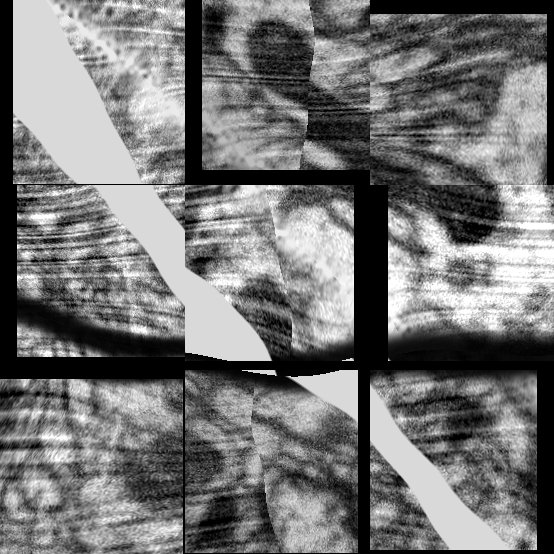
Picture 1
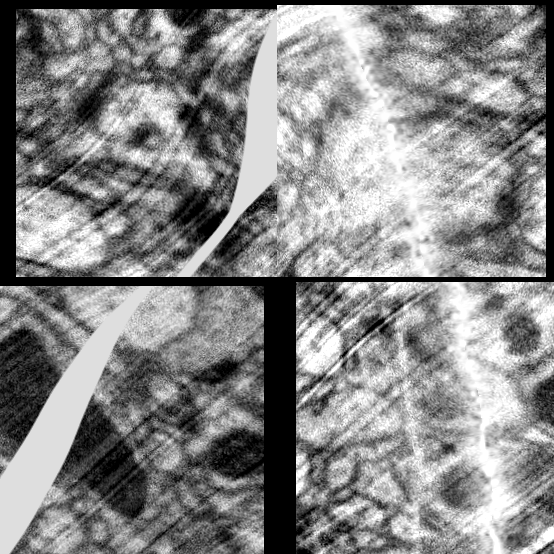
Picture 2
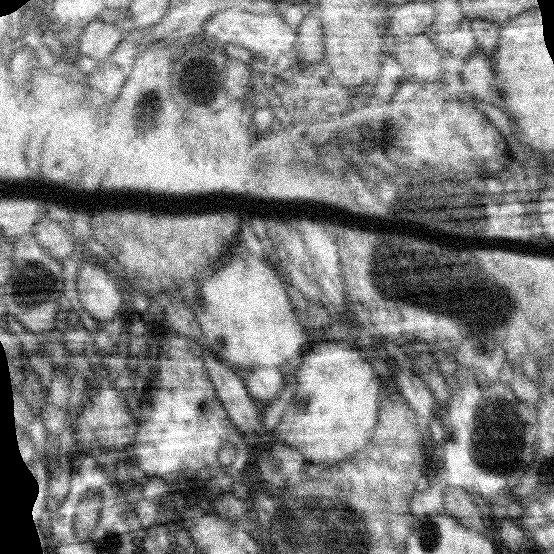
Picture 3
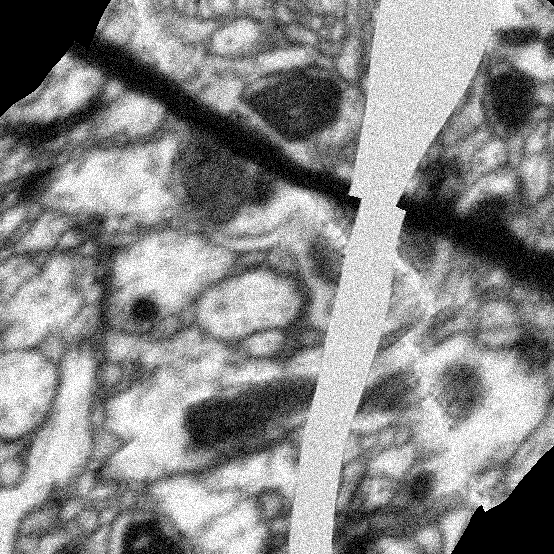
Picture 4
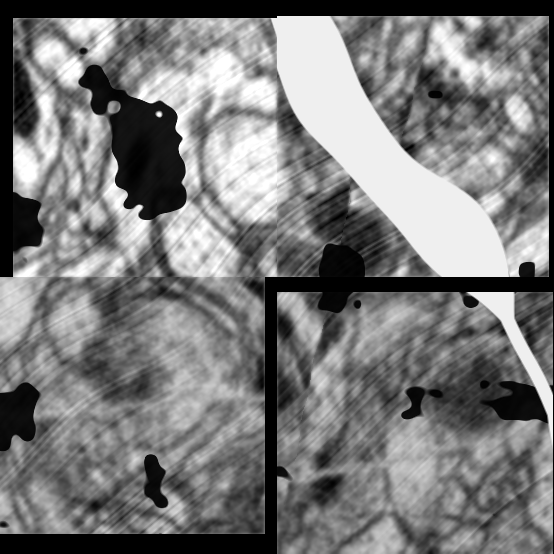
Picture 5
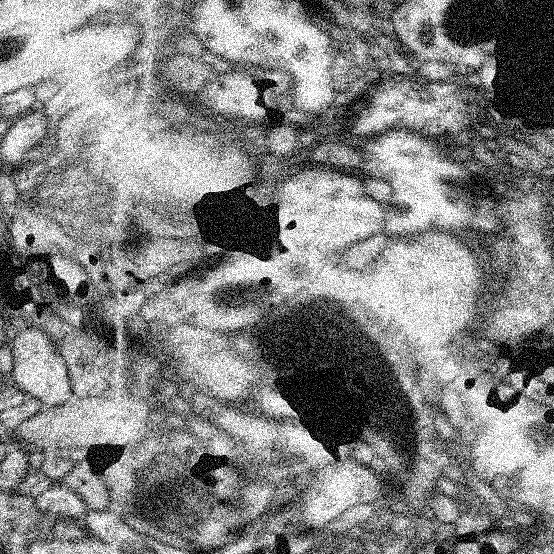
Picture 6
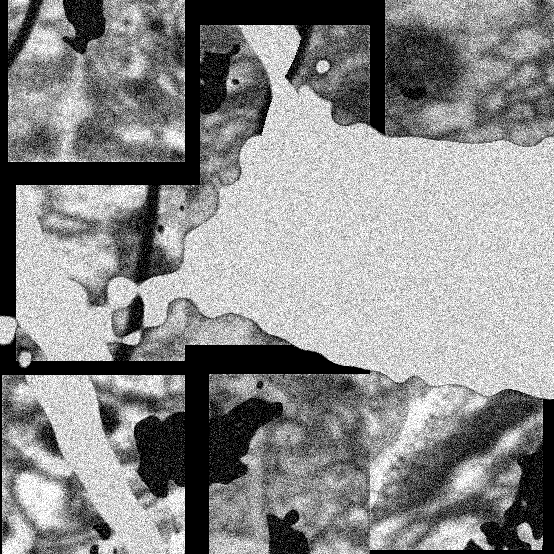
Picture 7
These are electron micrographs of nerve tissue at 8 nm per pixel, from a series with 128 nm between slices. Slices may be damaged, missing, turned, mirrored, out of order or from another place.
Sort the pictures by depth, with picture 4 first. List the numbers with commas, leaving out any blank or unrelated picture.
4, 1, 7, 5, 6, 2, 3

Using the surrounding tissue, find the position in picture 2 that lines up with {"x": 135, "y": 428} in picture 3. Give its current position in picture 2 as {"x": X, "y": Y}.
{"x": 117, "y": 83}

